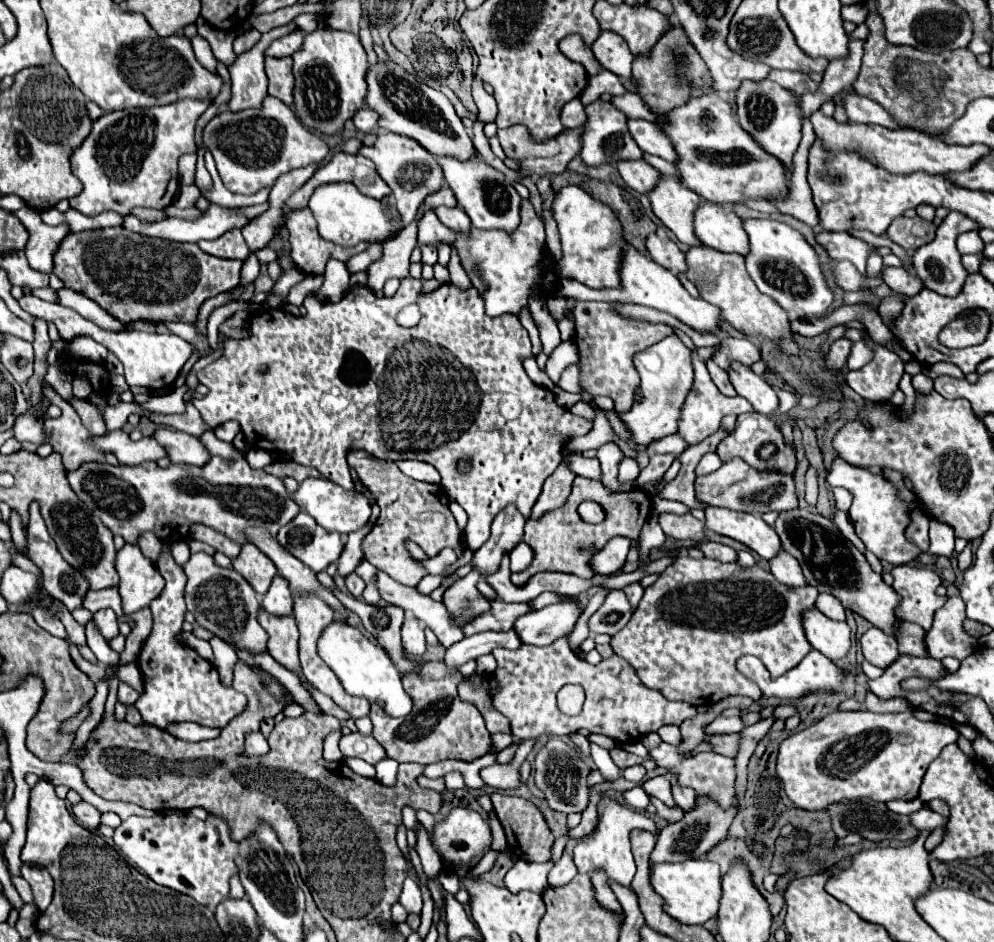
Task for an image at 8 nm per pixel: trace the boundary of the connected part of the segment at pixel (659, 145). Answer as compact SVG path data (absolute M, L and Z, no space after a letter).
M628 119L628 127L630 127L630 133L632 133L634 141L638 143L638 147L644 153L658 155L658 157L662 157L670 163L678 161L674 145L668 141L668 135L666 135L664 129L660 129L654 123L642 121L642 119Z

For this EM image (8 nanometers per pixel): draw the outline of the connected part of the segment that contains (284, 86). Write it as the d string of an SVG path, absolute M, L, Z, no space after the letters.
M266 57L266 75L268 75L268 95L280 99L286 105L292 105L294 91L294 75L292 75L292 59L282 57Z

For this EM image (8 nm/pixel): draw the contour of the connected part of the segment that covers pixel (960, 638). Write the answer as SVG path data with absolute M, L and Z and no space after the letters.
M948 595L946 605L942 605L936 615L932 629L926 631L926 651L932 659L956 657L964 659L978 645L974 637L964 633L962 621L966 619L964 601L960 595Z

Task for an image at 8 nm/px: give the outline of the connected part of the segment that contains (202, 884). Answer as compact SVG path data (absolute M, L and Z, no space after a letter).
M192 815L130 817L114 831L116 849L152 881L178 893L194 897L200 905L216 907L228 895L228 881L236 875L234 857L238 843L230 839L224 819L208 817L200 821Z

